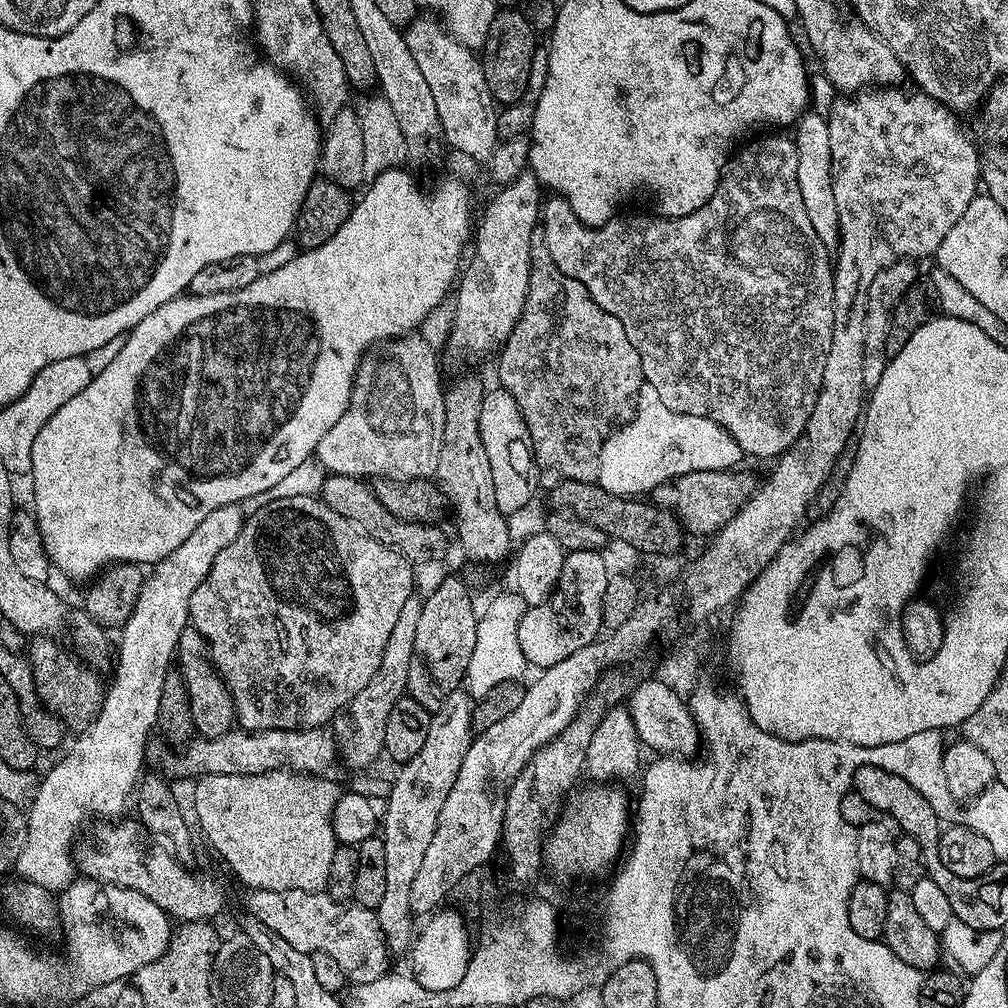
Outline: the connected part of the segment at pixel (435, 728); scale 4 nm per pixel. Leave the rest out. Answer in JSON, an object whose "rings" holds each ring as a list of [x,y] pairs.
{"rings":[[[457,690],[450,693],[432,712],[430,730],[426,734],[422,750],[418,750],[414,758],[403,761],[398,768],[399,772],[412,772],[412,800],[440,800],[442,806],[445,805],[446,796],[458,778],[468,747],[473,742],[473,703],[467,691]]]}

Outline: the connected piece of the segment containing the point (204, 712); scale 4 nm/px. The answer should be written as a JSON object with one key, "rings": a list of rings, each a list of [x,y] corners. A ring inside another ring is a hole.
{"rings":[[[191,626],[182,630],[178,638],[178,646],[174,657],[175,667],[184,679],[186,694],[190,698],[190,714],[192,727],[201,737],[221,736],[233,731],[236,724],[236,711],[230,690],[224,685],[220,673],[212,664],[212,657],[208,652],[208,639]]]}

